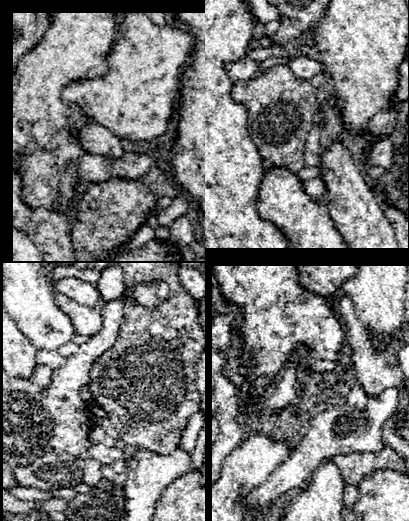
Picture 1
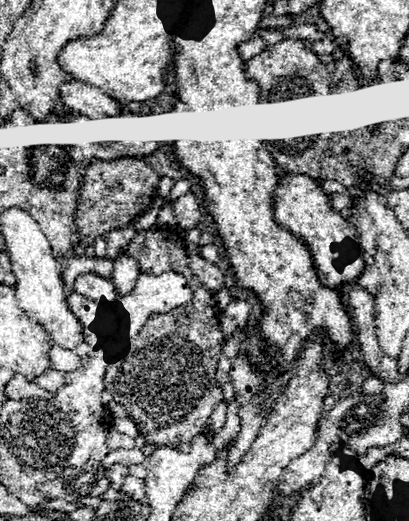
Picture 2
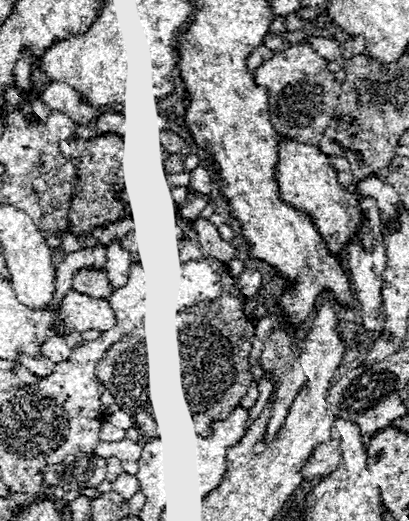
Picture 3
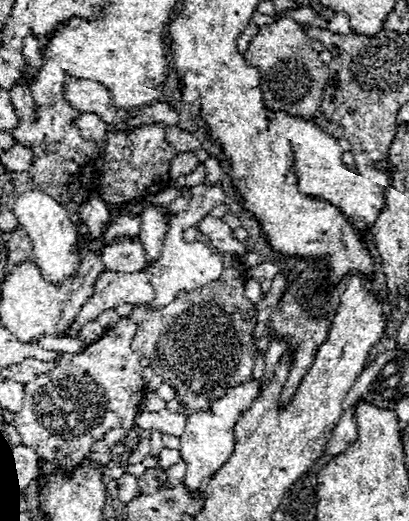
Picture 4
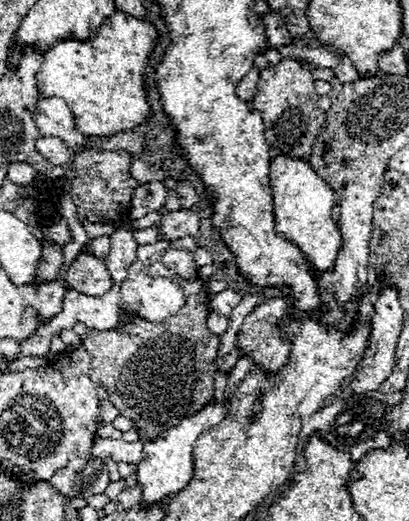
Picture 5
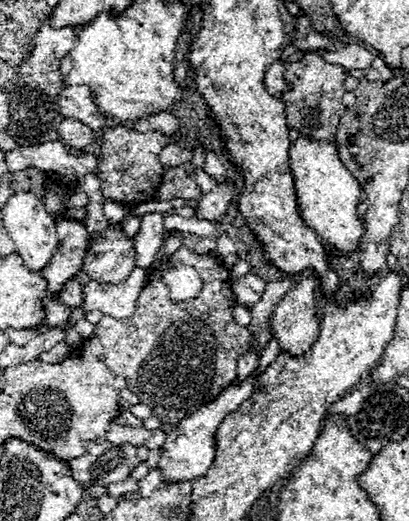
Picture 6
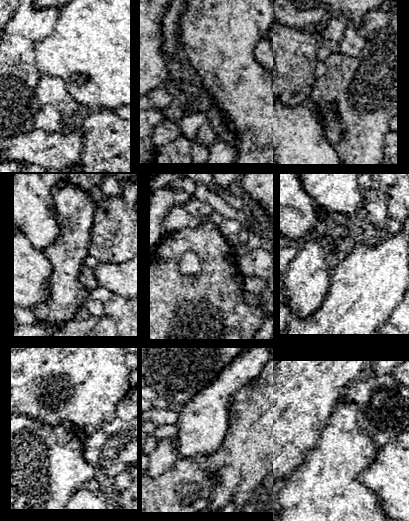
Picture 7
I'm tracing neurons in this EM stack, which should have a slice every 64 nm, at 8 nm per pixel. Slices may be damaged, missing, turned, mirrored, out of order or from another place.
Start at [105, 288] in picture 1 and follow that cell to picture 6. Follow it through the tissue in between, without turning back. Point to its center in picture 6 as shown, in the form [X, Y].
[149, 241]

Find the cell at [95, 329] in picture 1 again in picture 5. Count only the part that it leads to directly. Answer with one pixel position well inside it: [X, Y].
[95, 313]

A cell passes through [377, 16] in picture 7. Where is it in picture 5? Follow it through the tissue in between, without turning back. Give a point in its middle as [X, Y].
[394, 63]

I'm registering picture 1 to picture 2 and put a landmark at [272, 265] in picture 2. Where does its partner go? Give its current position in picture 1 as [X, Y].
[262, 271]

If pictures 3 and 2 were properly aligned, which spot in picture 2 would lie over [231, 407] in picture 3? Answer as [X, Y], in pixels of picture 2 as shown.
[206, 417]

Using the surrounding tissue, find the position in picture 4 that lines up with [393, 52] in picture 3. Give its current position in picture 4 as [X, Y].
[374, 34]

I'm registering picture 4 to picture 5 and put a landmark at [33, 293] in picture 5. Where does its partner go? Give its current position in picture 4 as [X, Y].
[66, 281]

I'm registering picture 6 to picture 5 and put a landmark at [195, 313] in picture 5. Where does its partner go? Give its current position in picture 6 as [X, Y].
[216, 302]

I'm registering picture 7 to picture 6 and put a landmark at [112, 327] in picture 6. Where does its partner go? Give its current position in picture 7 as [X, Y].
[121, 308]

